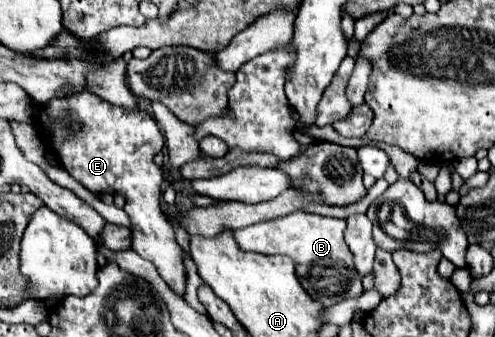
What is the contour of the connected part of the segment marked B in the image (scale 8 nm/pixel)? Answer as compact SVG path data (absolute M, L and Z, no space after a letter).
M296 211L282 219L272 219L266 223L256 223L238 229L234 231L234 237L244 251L292 257L296 263L296 275L306 293L314 301L322 303L322 307L330 307L342 299L358 297L362 293L362 277L354 267L354 259L348 245L344 243L344 229L344 219Z

